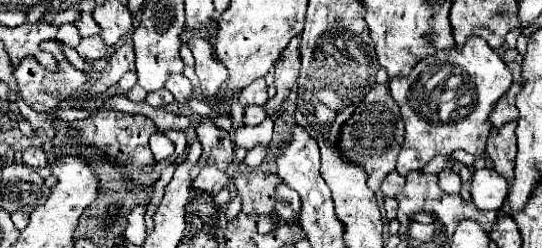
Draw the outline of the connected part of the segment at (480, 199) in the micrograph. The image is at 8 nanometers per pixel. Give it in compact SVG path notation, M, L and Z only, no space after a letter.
M492 168L476 170L472 176L472 202L480 210L500 210L508 196L508 182Z

